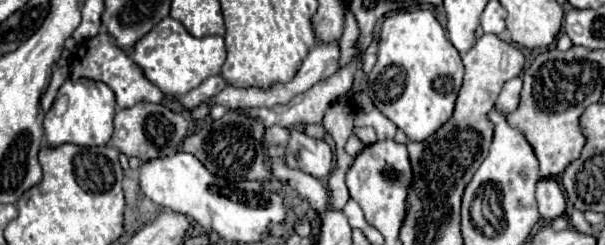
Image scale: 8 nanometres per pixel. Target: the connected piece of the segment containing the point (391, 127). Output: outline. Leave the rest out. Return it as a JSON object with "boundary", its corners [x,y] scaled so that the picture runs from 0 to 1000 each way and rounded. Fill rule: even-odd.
{"boundary":[[[623,441],[610,461],[592,461],[587,469],[587,506],[613,506],[621,535],[623,571],[630,576],[640,563],[651,563],[656,518],[640,478],[633,473]]]}

